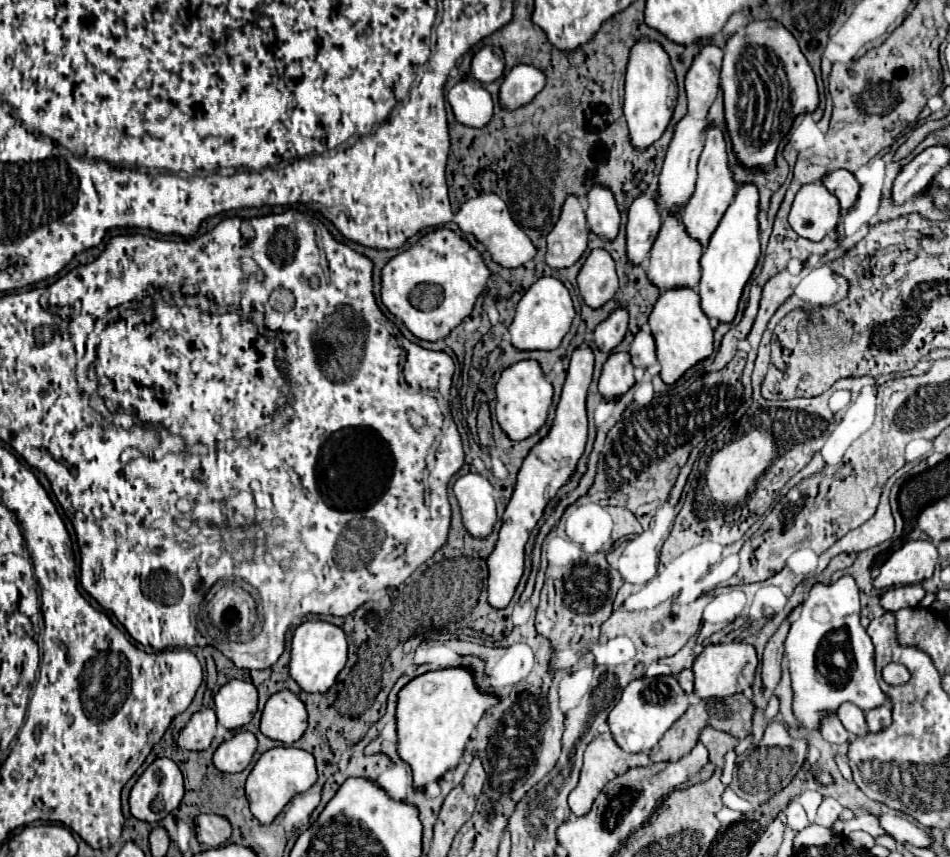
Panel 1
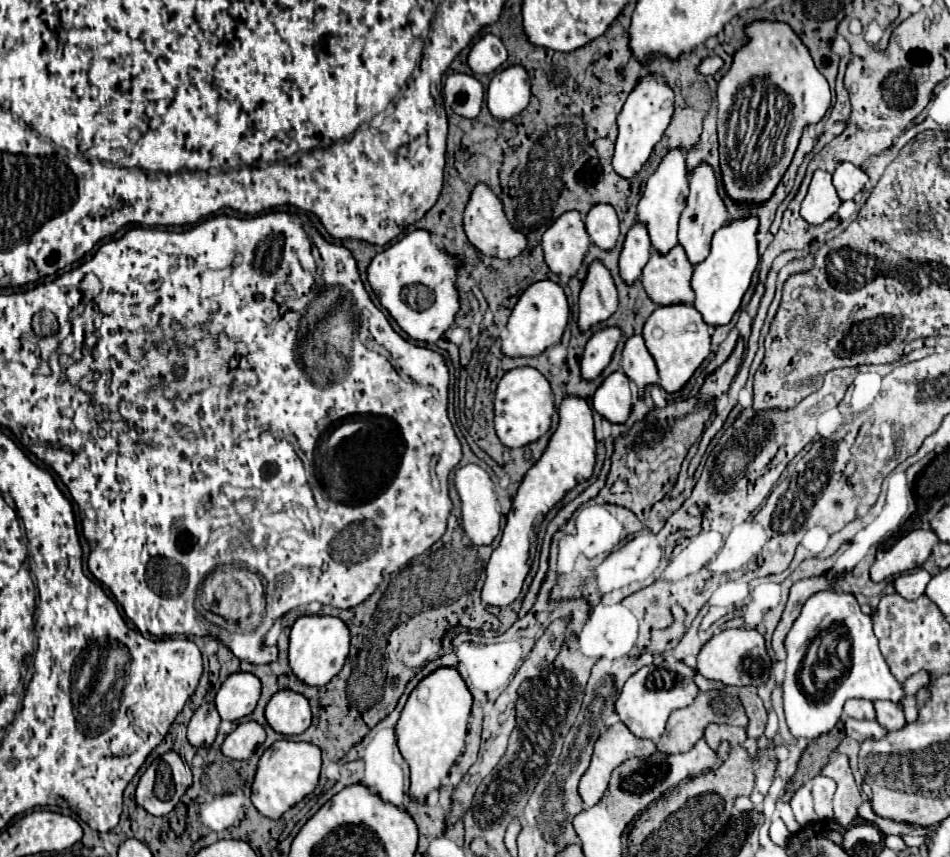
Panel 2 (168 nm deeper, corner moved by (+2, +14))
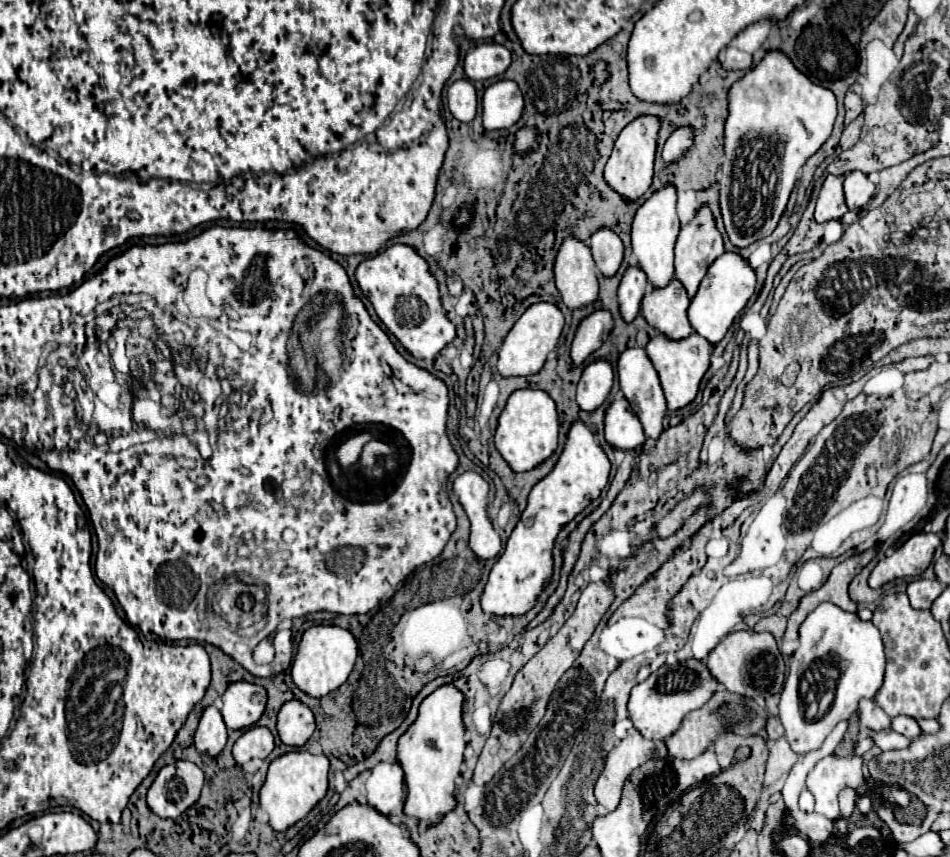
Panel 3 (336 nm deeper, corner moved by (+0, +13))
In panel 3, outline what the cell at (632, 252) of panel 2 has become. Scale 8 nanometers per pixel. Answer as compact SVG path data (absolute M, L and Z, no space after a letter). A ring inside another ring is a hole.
M629 265L619 285L619 307L625 321L633 321L639 313L641 299L647 291L647 275L639 265Z

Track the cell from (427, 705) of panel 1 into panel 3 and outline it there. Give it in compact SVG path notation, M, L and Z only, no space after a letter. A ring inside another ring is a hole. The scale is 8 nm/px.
M441 685L431 695L427 695L419 705L417 719L409 725L409 729L399 737L397 745L397 761L401 763L405 771L405 783L407 783L407 801L405 801L405 813L413 819L427 821L429 825L435 825L441 821L441 817L455 809L455 777L459 775L459 767L463 763L463 751L465 751L465 727L463 727L463 693L453 685Z

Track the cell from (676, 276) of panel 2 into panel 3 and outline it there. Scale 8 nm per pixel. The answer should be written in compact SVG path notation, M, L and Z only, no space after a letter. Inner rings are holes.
M675 277L663 289L651 289L641 301L641 315L655 327L657 333L669 339L683 339L693 329L687 317L689 297Z

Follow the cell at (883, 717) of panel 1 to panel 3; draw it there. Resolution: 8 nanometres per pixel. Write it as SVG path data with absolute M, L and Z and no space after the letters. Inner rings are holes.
M893 717L891 719L891 729L909 737L909 739L915 739L915 737L921 735L921 729L919 729L919 725L913 717Z

